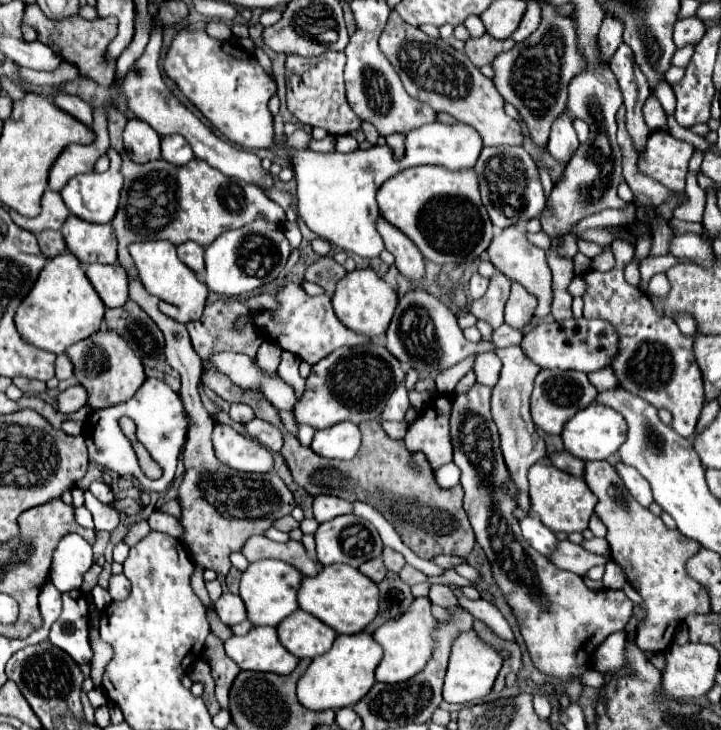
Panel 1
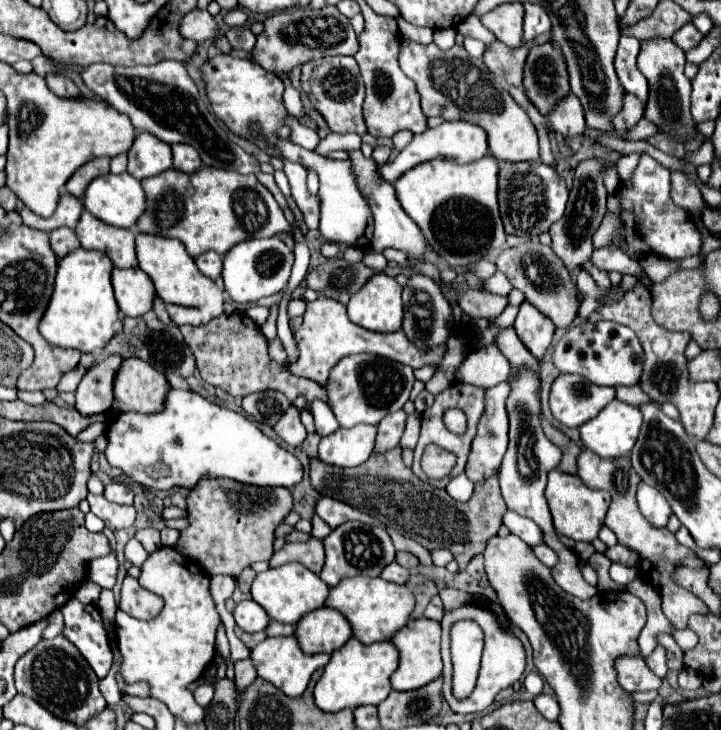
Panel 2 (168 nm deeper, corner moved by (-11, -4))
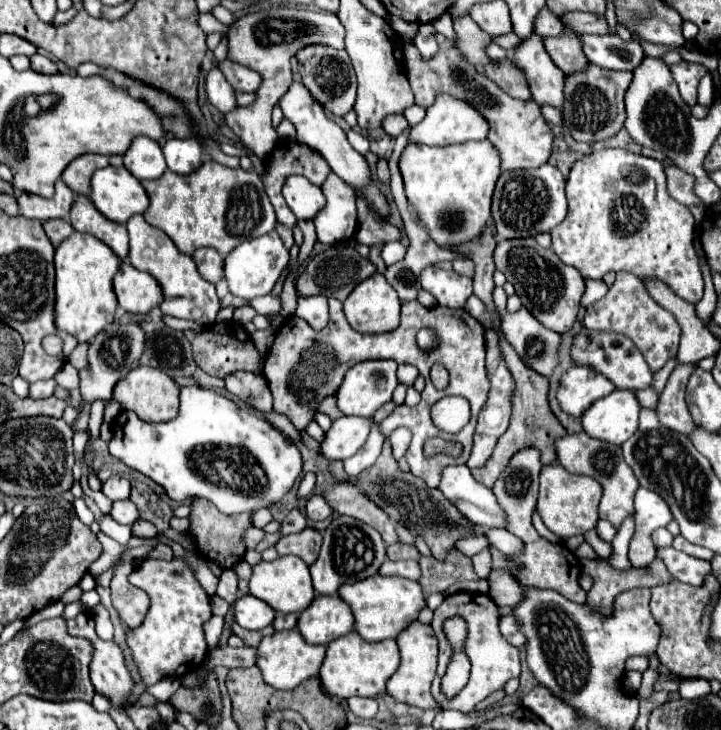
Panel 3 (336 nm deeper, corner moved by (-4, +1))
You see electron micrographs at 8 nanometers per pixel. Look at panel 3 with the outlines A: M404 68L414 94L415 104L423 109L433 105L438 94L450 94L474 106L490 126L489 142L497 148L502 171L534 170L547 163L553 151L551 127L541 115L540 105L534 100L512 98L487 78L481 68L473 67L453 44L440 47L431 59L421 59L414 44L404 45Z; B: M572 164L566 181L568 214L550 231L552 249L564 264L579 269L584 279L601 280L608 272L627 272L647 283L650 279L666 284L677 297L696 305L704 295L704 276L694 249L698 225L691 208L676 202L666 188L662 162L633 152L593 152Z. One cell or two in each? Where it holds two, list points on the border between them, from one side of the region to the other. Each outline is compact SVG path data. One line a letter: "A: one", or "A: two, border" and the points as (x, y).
A: one
B: one

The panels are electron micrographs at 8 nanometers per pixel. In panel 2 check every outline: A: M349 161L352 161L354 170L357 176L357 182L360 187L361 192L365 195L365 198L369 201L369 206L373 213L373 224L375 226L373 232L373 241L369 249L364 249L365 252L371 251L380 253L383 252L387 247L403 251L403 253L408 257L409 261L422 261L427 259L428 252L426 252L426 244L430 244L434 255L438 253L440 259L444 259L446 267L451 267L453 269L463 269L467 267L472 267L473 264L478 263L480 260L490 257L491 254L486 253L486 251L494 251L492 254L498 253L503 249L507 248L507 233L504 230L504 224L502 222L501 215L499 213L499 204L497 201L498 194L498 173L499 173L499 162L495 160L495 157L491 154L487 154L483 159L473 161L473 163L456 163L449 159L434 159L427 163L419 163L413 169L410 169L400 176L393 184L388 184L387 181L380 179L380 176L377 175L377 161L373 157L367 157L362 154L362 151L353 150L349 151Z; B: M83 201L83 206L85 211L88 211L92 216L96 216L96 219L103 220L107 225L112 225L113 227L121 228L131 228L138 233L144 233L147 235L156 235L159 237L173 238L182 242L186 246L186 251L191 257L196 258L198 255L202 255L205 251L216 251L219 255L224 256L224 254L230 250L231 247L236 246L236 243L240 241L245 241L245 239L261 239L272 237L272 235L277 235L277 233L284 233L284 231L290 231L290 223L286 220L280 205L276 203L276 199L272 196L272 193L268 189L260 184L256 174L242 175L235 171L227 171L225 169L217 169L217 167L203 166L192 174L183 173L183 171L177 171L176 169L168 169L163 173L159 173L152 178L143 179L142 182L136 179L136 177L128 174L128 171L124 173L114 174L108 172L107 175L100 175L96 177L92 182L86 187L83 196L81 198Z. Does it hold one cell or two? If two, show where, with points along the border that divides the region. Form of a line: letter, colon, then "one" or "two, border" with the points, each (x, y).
A: two, border (393, 184), (392, 186), (399, 205), (415, 222), (427, 242)
B: two, border (141, 182), (145, 208), (135, 221), (134, 228)

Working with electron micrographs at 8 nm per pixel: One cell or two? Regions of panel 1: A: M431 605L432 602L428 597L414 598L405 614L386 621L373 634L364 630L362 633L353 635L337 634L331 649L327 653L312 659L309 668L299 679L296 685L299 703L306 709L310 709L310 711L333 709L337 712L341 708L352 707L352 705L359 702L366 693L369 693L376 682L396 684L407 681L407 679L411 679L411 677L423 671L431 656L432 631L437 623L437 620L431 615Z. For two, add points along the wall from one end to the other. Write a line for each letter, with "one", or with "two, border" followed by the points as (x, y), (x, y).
A: two, border (372, 634), (383, 651), (382, 657), (374, 670), (376, 681)

